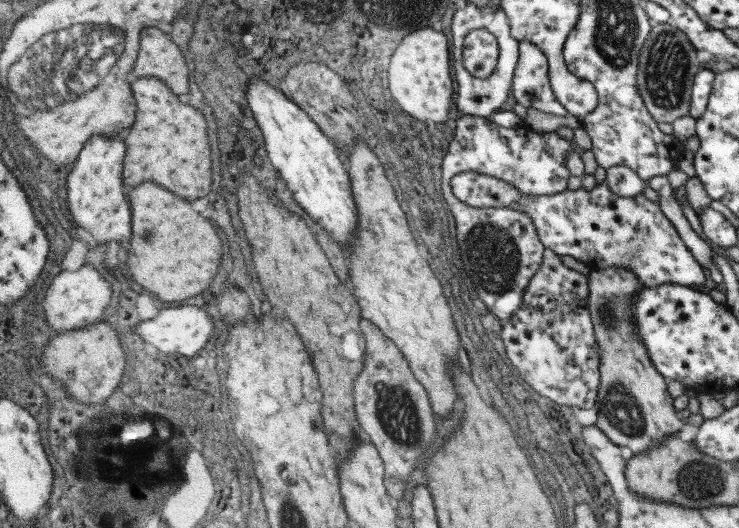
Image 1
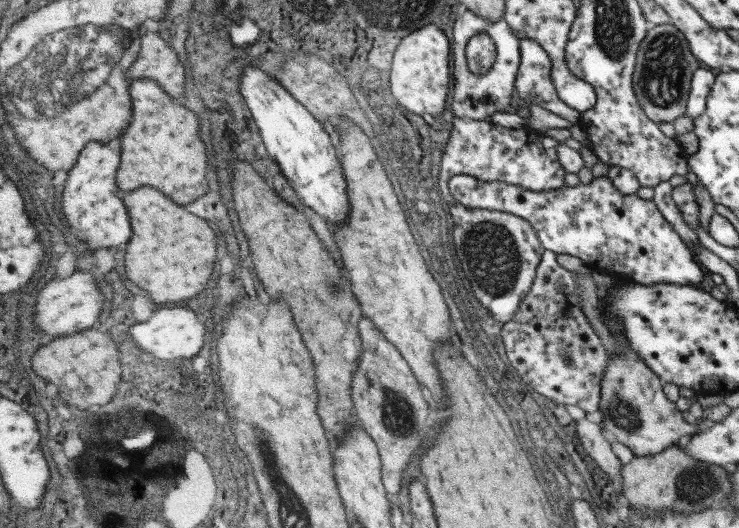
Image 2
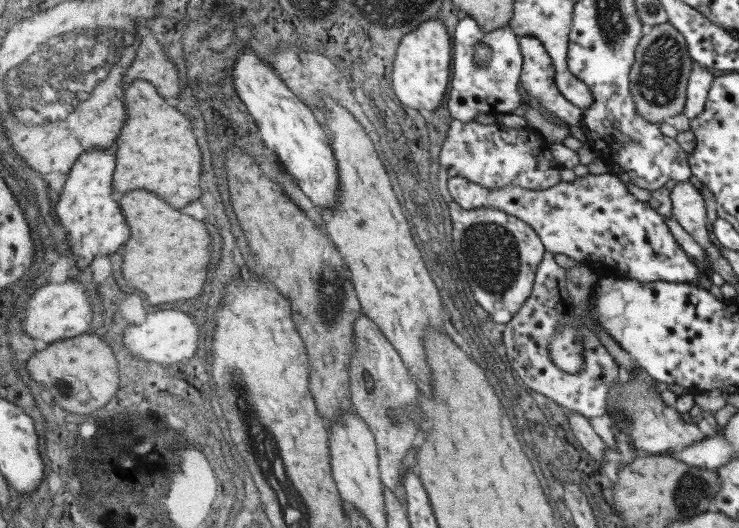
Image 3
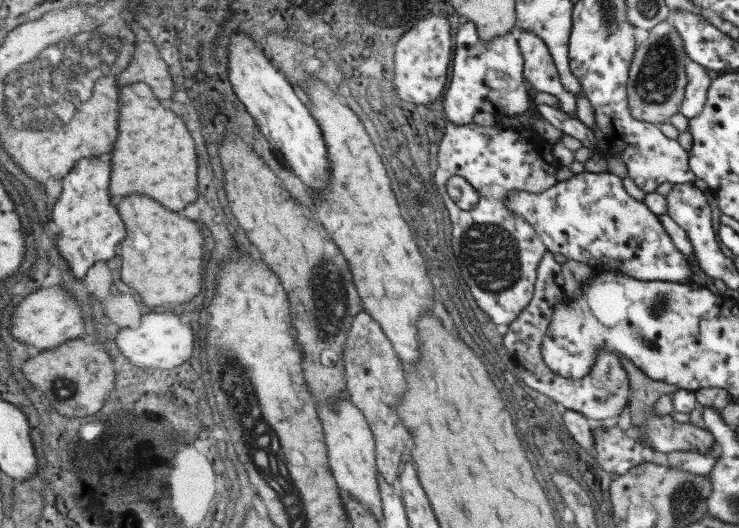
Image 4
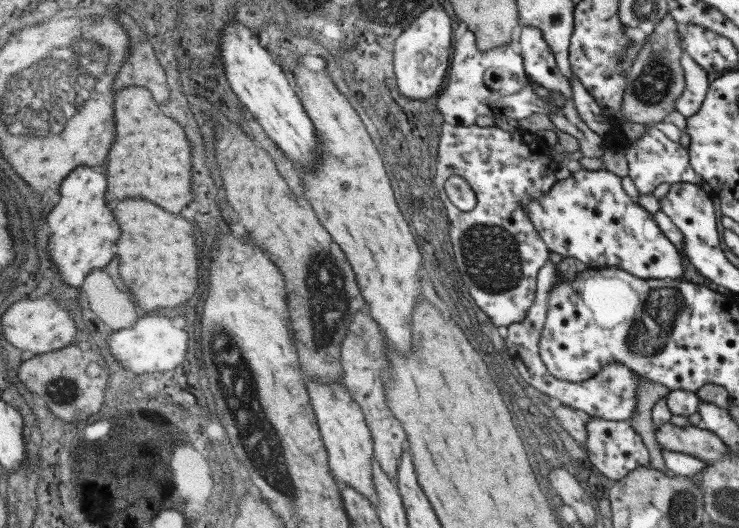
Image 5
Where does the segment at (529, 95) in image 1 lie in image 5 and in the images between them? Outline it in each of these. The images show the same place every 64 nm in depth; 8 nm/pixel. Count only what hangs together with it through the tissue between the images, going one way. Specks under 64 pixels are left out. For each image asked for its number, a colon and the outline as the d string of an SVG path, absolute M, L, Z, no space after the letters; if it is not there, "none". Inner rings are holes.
2: M519 40L521 64L515 76L515 90L527 106L537 104L555 116L569 120L571 126L579 124L581 112L559 100L555 86L551 84L551 60L547 52L533 40Z
3: M531 36L519 38L519 50L523 56L521 66L521 88L527 96L539 98L539 104L561 118L567 126L581 126L583 110L573 106L555 84L555 66L547 50L539 40Z
4: M521 32L519 40L519 52L523 56L523 78L525 84L529 84L529 90L543 92L557 98L557 104L561 112L575 116L575 98L561 86L557 66L553 64L553 58L545 46L545 42L531 32Z
5: M533 26L523 28L519 32L519 48L523 70L533 80L533 84L539 84L547 92L559 92L563 100L571 100L571 84L557 68L553 50L545 42L541 30L535 30Z

